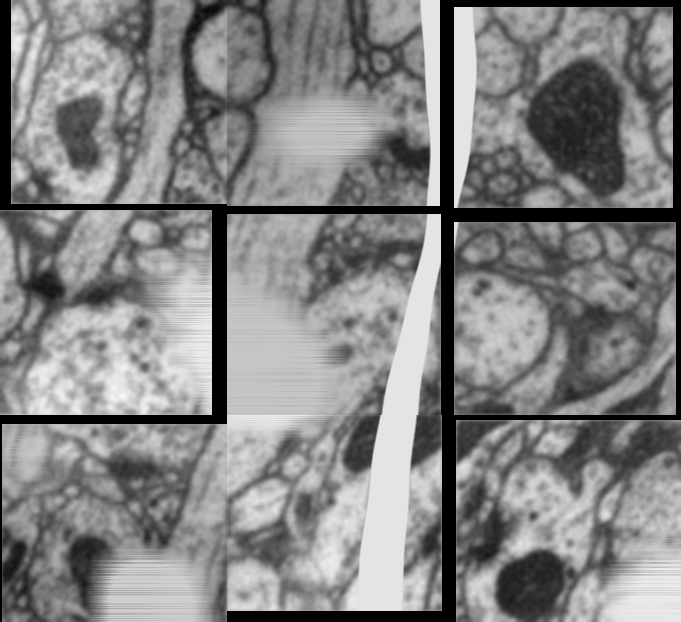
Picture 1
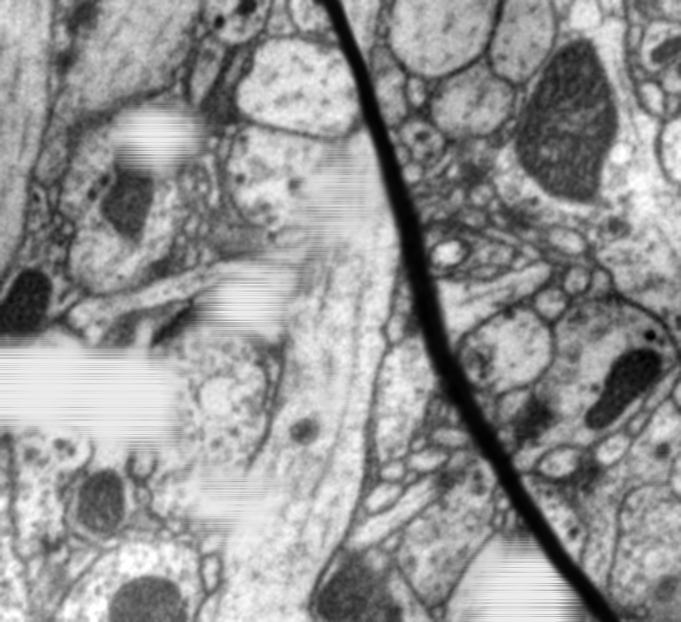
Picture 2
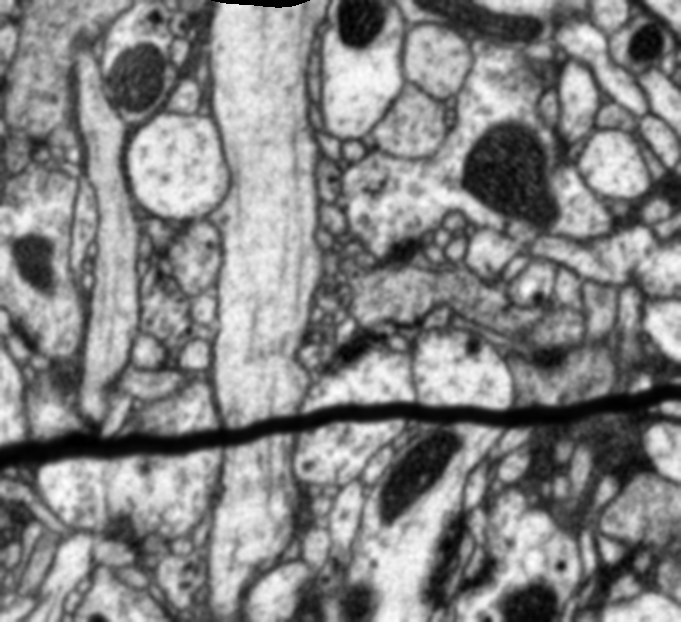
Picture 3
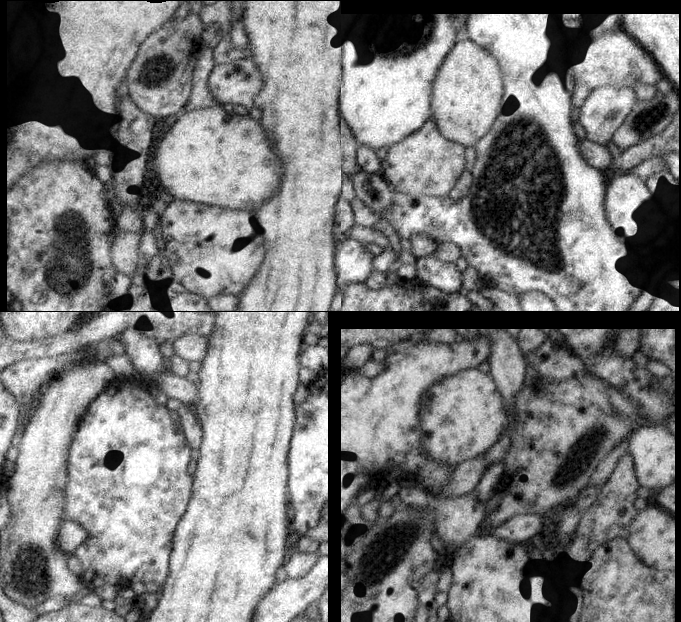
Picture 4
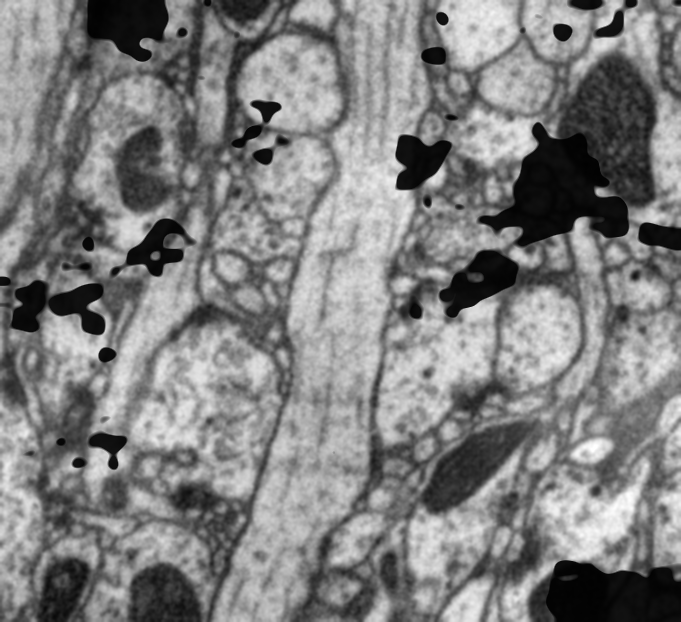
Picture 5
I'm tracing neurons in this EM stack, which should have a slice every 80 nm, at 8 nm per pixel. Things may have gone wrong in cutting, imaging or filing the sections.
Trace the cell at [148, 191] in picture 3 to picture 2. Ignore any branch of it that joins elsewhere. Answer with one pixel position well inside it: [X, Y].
[301, 85]

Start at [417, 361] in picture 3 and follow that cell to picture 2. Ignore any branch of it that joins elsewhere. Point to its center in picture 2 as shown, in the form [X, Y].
[506, 354]

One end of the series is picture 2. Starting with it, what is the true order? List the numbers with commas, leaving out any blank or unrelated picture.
2, 4, 5, 1, 3

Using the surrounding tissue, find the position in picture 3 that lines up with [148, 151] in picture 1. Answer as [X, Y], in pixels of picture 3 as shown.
[110, 276]

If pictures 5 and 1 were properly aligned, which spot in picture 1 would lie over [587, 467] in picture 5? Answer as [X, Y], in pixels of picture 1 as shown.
[559, 452]

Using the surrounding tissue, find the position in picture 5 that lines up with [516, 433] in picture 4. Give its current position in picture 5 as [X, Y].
[602, 354]

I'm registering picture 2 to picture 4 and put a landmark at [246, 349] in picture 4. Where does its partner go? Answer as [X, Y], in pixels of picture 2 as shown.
[333, 279]

